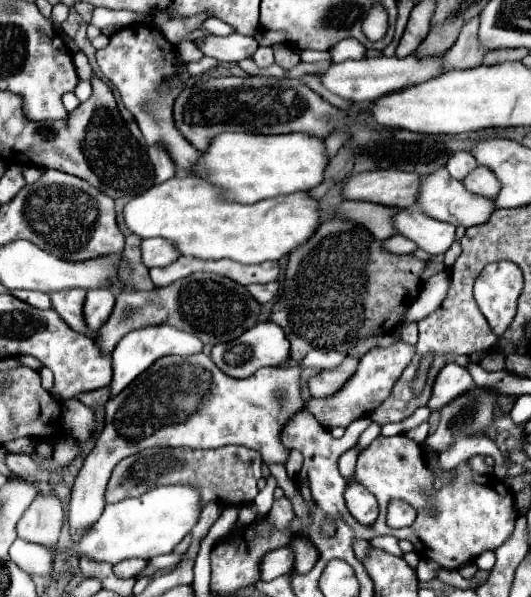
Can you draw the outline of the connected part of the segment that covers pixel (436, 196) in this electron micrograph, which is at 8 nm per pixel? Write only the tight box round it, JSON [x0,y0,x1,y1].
[416,167,498,227]

